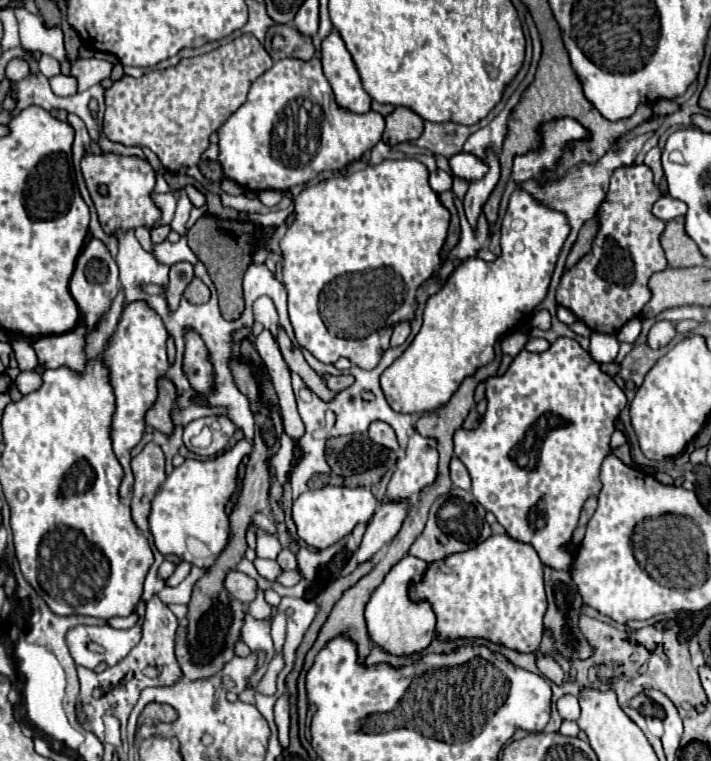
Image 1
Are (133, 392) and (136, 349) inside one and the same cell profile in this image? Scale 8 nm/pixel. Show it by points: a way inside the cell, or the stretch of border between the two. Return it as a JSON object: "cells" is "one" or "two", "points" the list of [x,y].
{"cells":"one","points":[[135,371]]}

